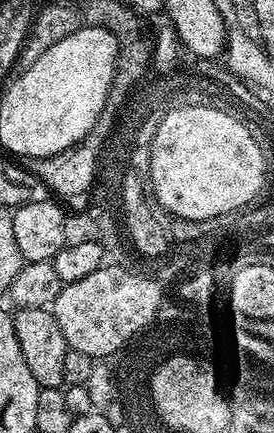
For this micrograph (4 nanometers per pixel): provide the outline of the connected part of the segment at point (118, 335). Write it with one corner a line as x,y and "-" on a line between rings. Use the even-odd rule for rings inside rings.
100,268
95,270
95,274
87,274
87,278
79,278
79,282
64,285
59,298
55,298
51,311
70,348
98,358
116,348
130,332
149,320
153,309
157,307
161,289
156,280

